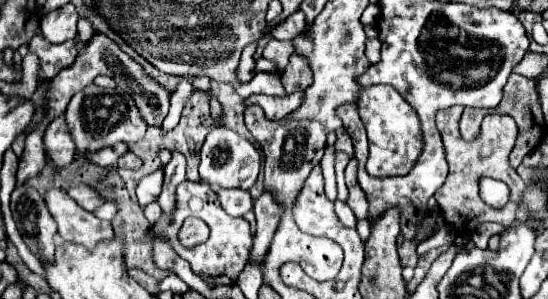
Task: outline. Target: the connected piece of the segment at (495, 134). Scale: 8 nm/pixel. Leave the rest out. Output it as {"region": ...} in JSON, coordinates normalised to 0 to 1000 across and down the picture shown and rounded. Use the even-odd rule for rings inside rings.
{"region":[[[823,365],[797,378],[797,431],[808,458],[812,525],[816,525],[816,545],[819,545],[816,605],[794,645],[794,666],[805,692],[805,712],[808,712],[812,739],[838,786],[859,786],[885,739],[900,739],[900,746],[911,746],[918,759],[929,759],[943,726],[943,706],[954,679],[954,645],[958,645],[958,625],[962,625],[962,612],[947,592],[943,565],[936,565],[929,552],[929,512],[932,512],[932,498],[940,485],[940,465],[943,465],[943,418],[940,418],[936,391],[903,385],[903,378],[889,385],[881,398],[881,438],[878,438],[874,465],[859,478],[859,498],[852,498],[852,472],[841,465],[838,425],[823,418]],[[874,592],[903,592],[903,599],[914,599],[929,619],[932,666],[918,699],[900,699],[900,692],[892,692],[889,679],[878,672],[874,632],[870,632]]]}

